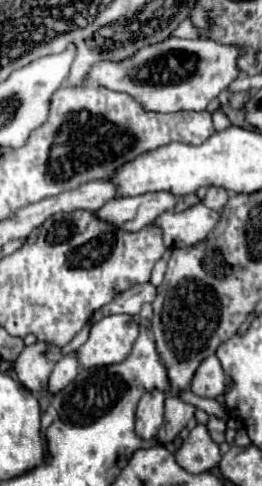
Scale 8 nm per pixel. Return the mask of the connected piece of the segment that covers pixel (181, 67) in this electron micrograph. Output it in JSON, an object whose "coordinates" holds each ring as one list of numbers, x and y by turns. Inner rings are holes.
{"coordinates":[[169,37,169,41,161,41,161,45,147,45,145,49,139,49,129,61,121,61,121,65,113,65,111,61,105,61,105,65,95,65,87,81,107,89,125,91,137,97,145,109,159,113,201,111,207,109,207,103,239,77,239,55,241,47,223,45,207,37]]}

